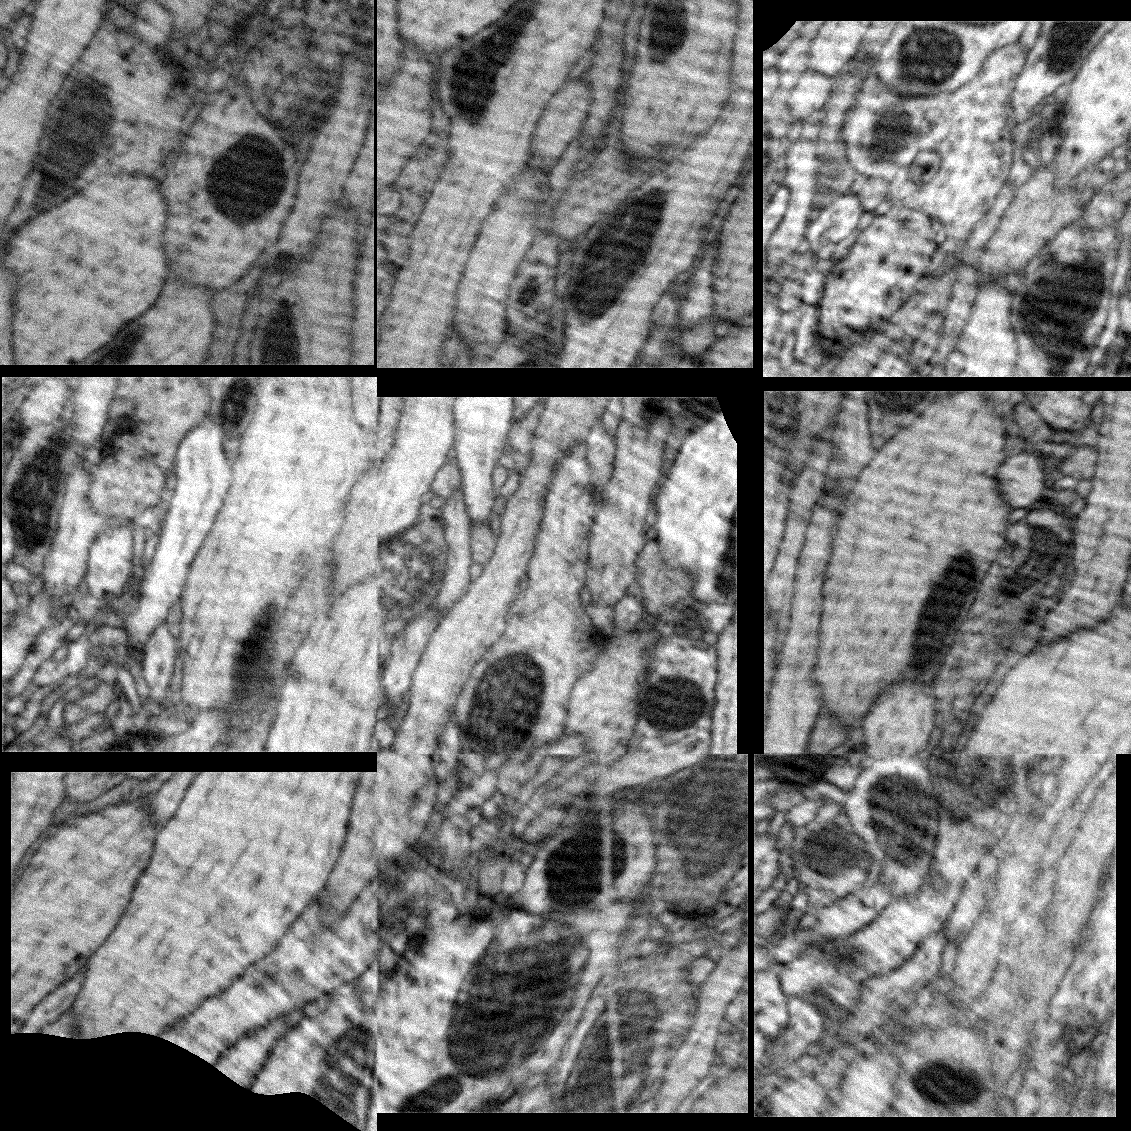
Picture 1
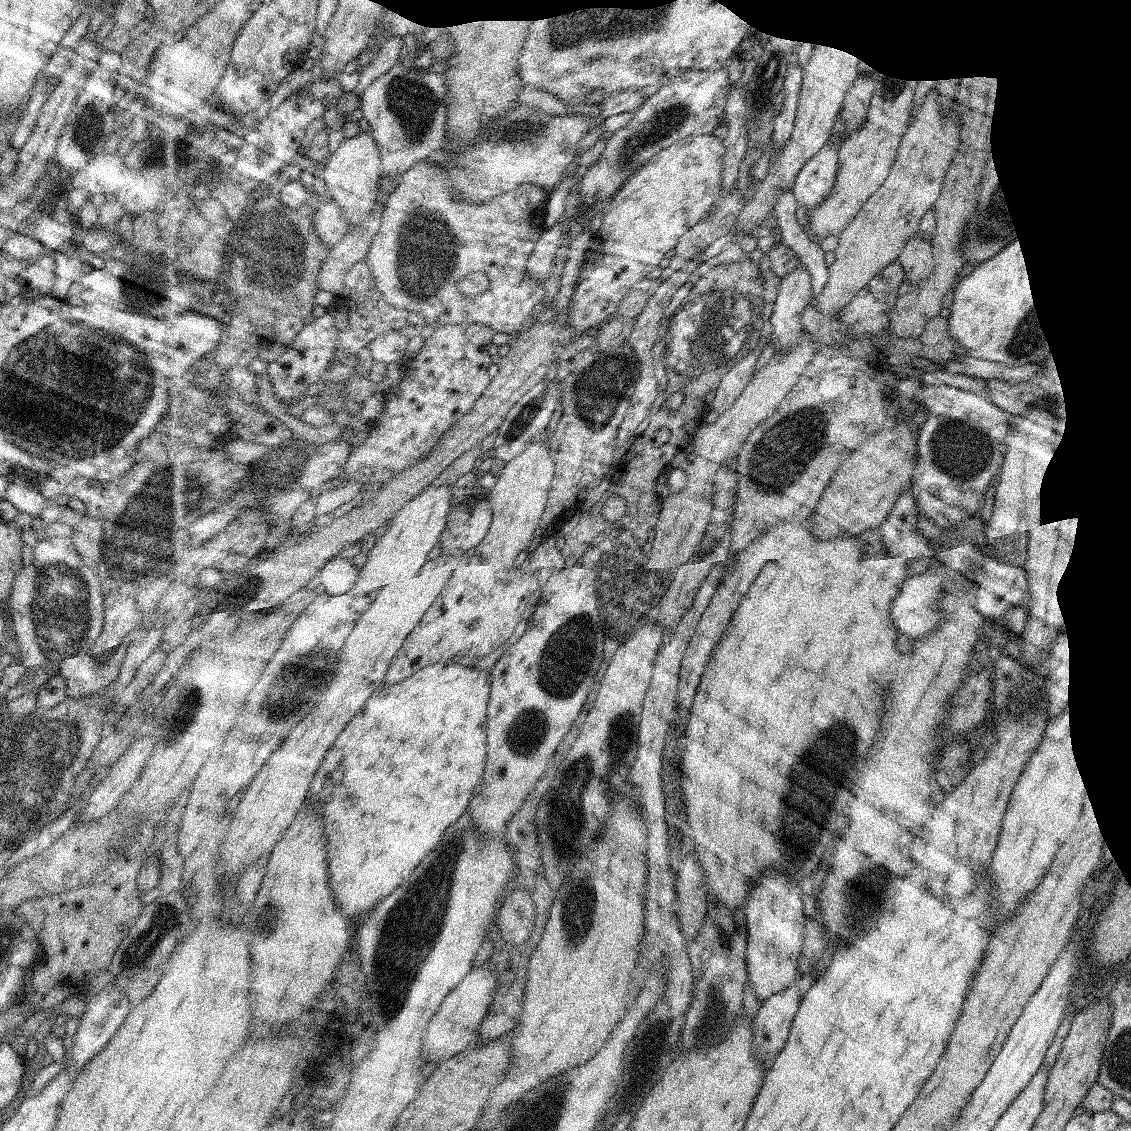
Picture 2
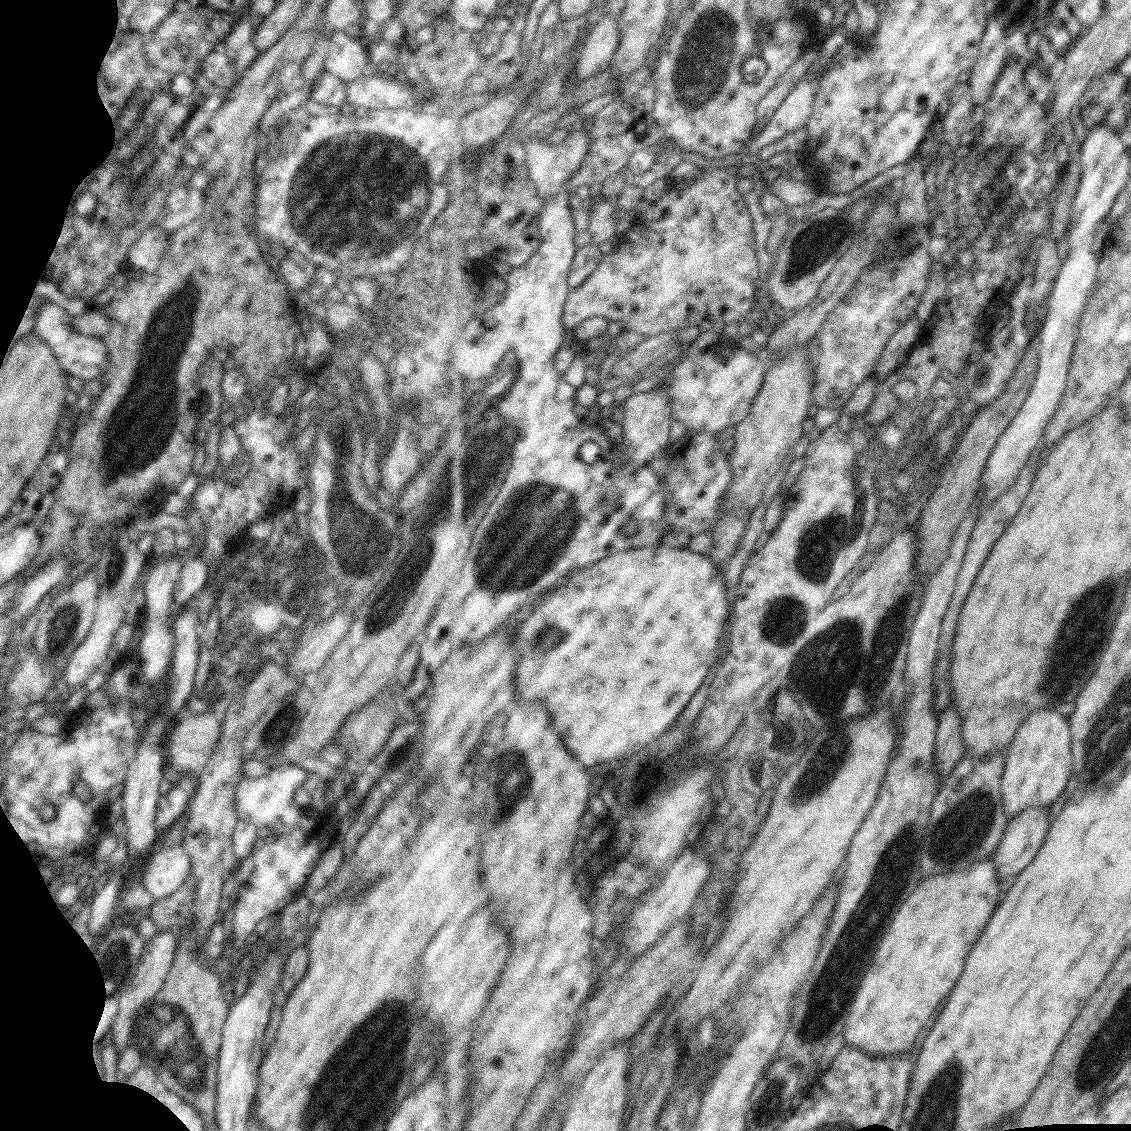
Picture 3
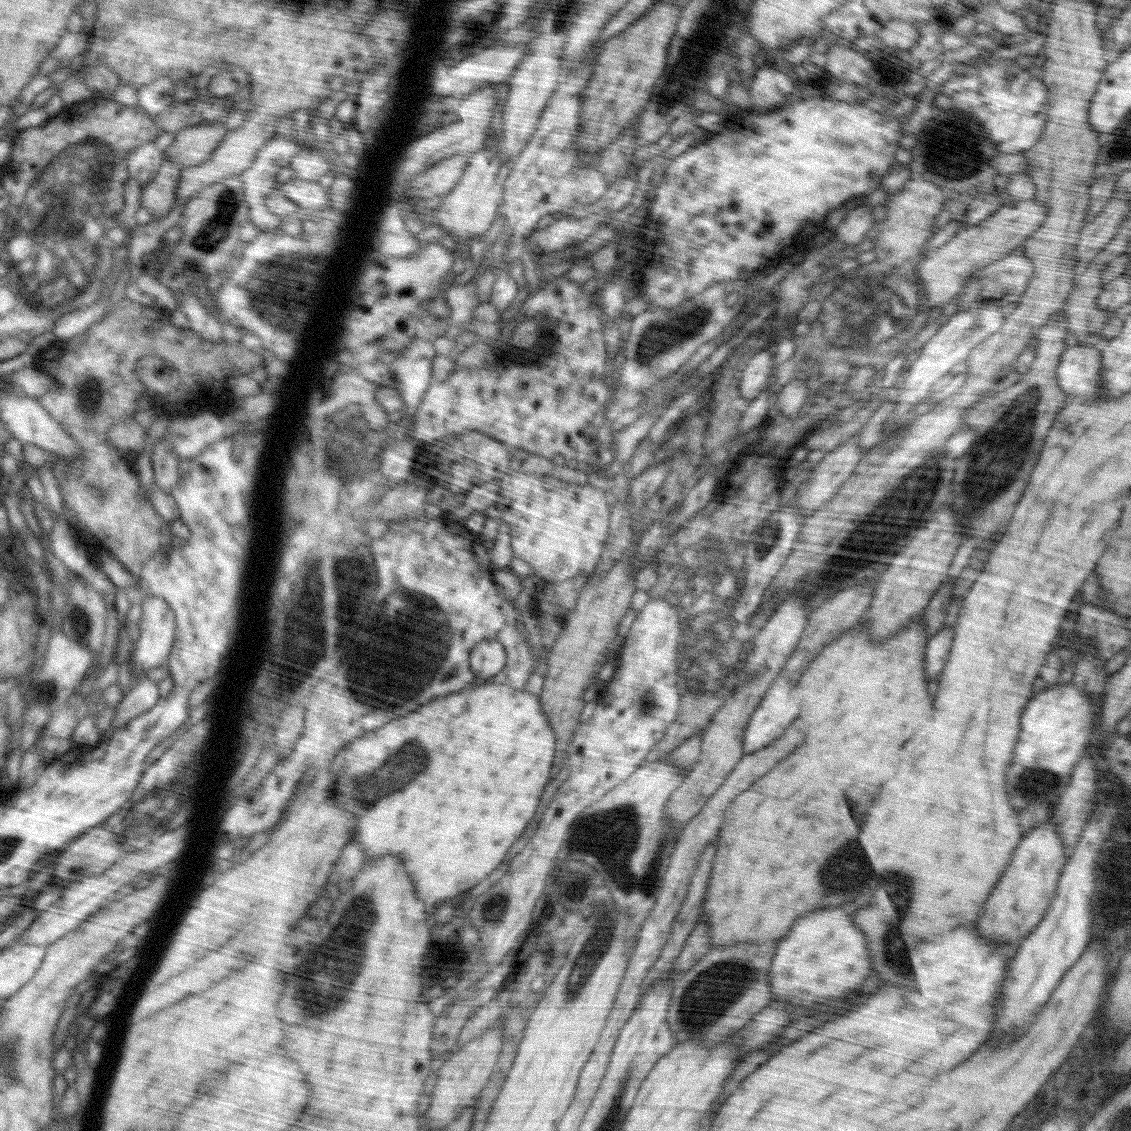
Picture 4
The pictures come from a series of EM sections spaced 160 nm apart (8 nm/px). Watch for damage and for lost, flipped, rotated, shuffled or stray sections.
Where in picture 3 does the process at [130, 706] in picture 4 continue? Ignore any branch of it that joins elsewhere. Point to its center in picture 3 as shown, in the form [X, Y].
[193, 577]

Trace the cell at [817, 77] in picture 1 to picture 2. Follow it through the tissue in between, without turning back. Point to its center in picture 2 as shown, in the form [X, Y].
[332, 222]

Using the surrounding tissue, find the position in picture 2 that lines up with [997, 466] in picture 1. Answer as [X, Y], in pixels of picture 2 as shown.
[913, 577]

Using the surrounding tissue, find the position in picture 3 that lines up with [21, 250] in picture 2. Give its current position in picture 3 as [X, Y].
[306, 56]

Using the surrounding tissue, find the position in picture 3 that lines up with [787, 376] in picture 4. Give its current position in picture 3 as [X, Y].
[952, 269]

